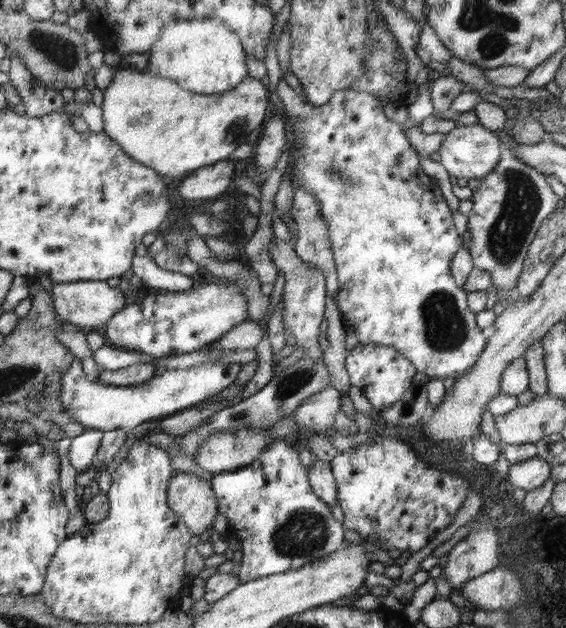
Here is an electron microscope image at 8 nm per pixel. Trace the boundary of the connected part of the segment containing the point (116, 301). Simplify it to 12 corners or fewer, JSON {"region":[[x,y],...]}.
{"region":[[105,281],[54,284],[63,322],[103,332],[125,308]]}

